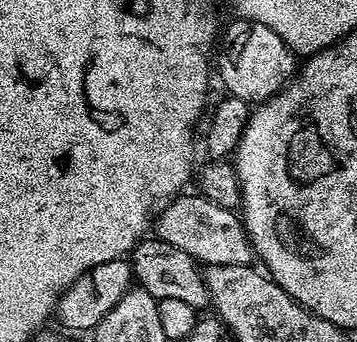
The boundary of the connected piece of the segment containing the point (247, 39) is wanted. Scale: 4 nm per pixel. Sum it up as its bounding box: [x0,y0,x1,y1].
[217,17,297,104]

